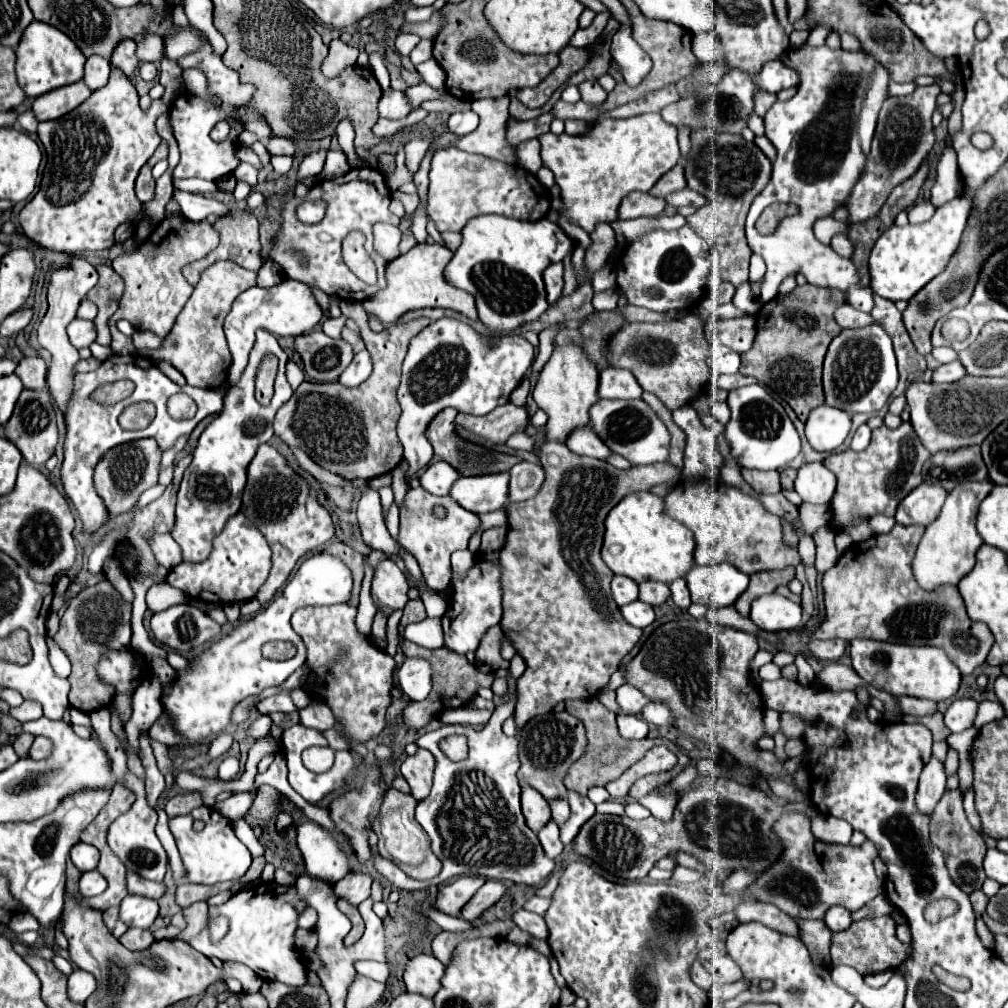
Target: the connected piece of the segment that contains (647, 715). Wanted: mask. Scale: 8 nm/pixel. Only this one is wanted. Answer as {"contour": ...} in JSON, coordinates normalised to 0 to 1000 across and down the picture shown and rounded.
{"contour":[[[643,697],[639,703],[637,703],[637,707],[635,707],[635,711],[641,715],[641,717],[649,717],[649,719],[663,719],[663,715],[665,715],[665,707],[663,707],[665,703],[663,701],[659,701],[657,697]]]}

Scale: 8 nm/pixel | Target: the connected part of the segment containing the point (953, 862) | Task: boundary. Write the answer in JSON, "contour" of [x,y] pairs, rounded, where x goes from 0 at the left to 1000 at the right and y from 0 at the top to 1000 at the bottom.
{"contour":[[[950,783],[948,785],[938,785],[935,795],[931,797],[931,801],[925,809],[925,814],[923,814],[923,834],[937,846],[938,862],[940,862],[944,874],[956,886],[964,886],[964,884],[974,880],[974,876],[978,872],[976,862],[974,862],[974,852],[978,848],[978,836],[976,836],[974,828],[968,822],[964,822],[964,818],[960,816]]]}

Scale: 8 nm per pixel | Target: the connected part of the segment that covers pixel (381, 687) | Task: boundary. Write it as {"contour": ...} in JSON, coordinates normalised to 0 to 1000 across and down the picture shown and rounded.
{"contour":[[[327,600],[327,602],[300,602],[290,608],[290,624],[300,632],[306,652],[304,660],[308,664],[308,670],[313,674],[308,680],[308,689],[317,691],[331,707],[333,717],[339,719],[339,727],[349,737],[363,737],[377,729],[377,725],[383,721],[383,703],[387,699],[387,686],[391,682],[391,664],[393,656],[383,646],[377,646],[365,632],[361,632],[351,618],[353,604],[347,604],[347,600]]]}

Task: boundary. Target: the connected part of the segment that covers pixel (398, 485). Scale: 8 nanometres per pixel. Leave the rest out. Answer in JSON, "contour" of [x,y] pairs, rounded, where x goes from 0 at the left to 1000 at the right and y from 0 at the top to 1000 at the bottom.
{"contour":[[[393,463],[393,465],[389,467],[389,485],[391,485],[391,497],[393,497],[393,501],[397,503],[399,497],[401,497],[403,487],[405,487],[405,481],[403,481],[403,477],[401,477],[401,471],[399,471],[399,465],[397,465],[397,463]]]}

